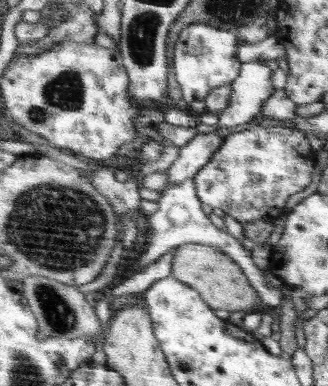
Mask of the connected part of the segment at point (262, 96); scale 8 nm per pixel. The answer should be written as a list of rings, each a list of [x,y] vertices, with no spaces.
[[[259,59],[245,62],[239,69],[239,77],[231,83],[230,103],[218,115],[219,123],[215,127],[231,130],[233,126],[259,117],[263,103],[275,89],[271,83],[272,74],[273,71]]]

